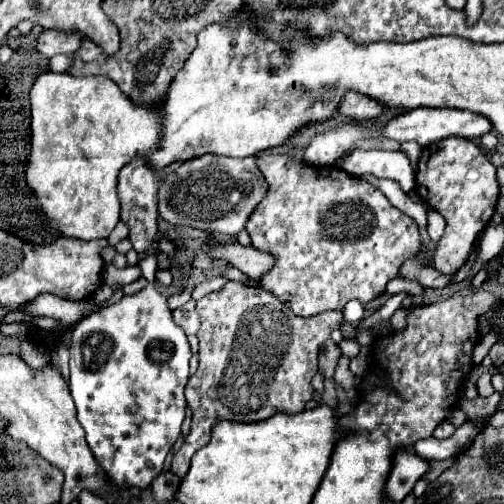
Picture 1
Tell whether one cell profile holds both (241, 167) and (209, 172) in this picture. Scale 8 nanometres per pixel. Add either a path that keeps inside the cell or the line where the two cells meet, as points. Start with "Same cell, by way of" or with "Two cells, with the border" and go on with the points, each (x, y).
Same cell, by way of (236, 167)

